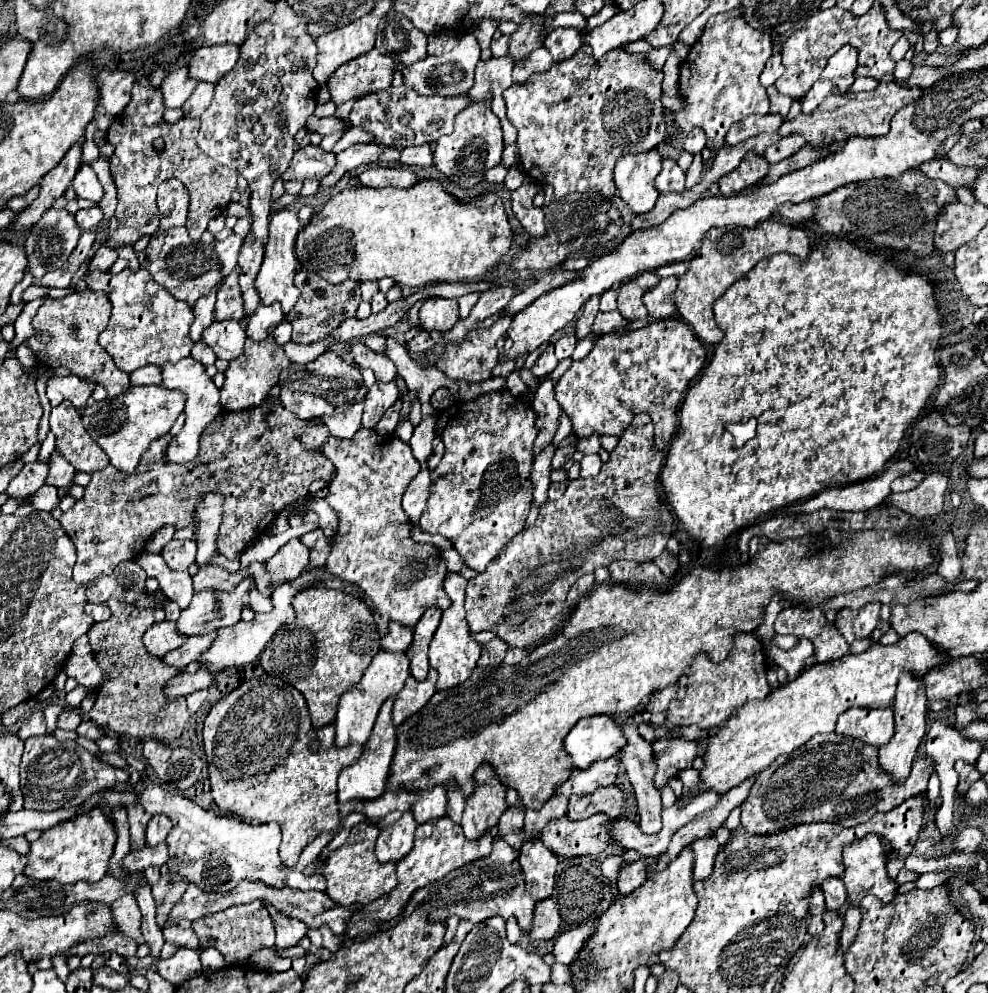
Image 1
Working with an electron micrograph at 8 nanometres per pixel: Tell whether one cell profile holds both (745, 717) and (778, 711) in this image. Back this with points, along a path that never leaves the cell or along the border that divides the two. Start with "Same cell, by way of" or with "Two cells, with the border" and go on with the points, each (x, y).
Same cell, by way of (761, 716)

